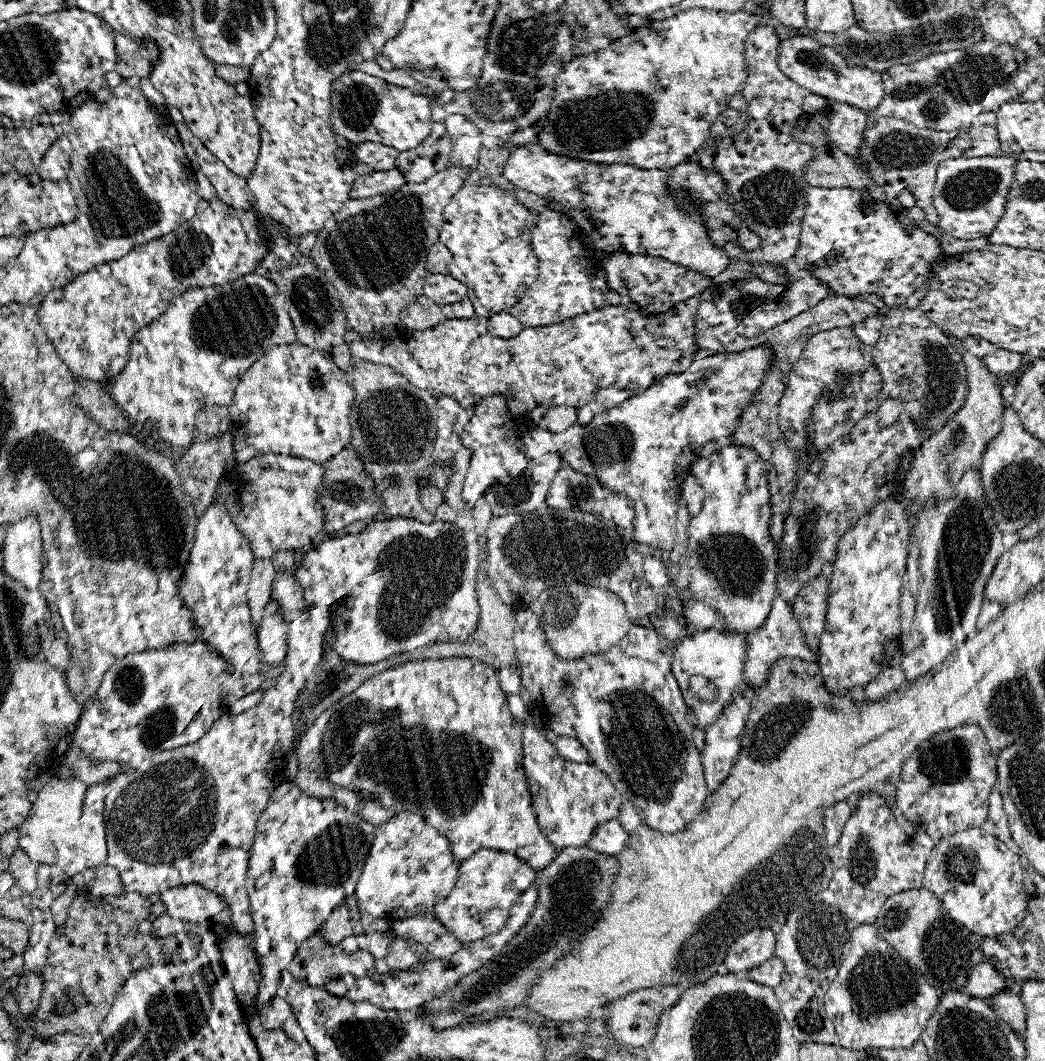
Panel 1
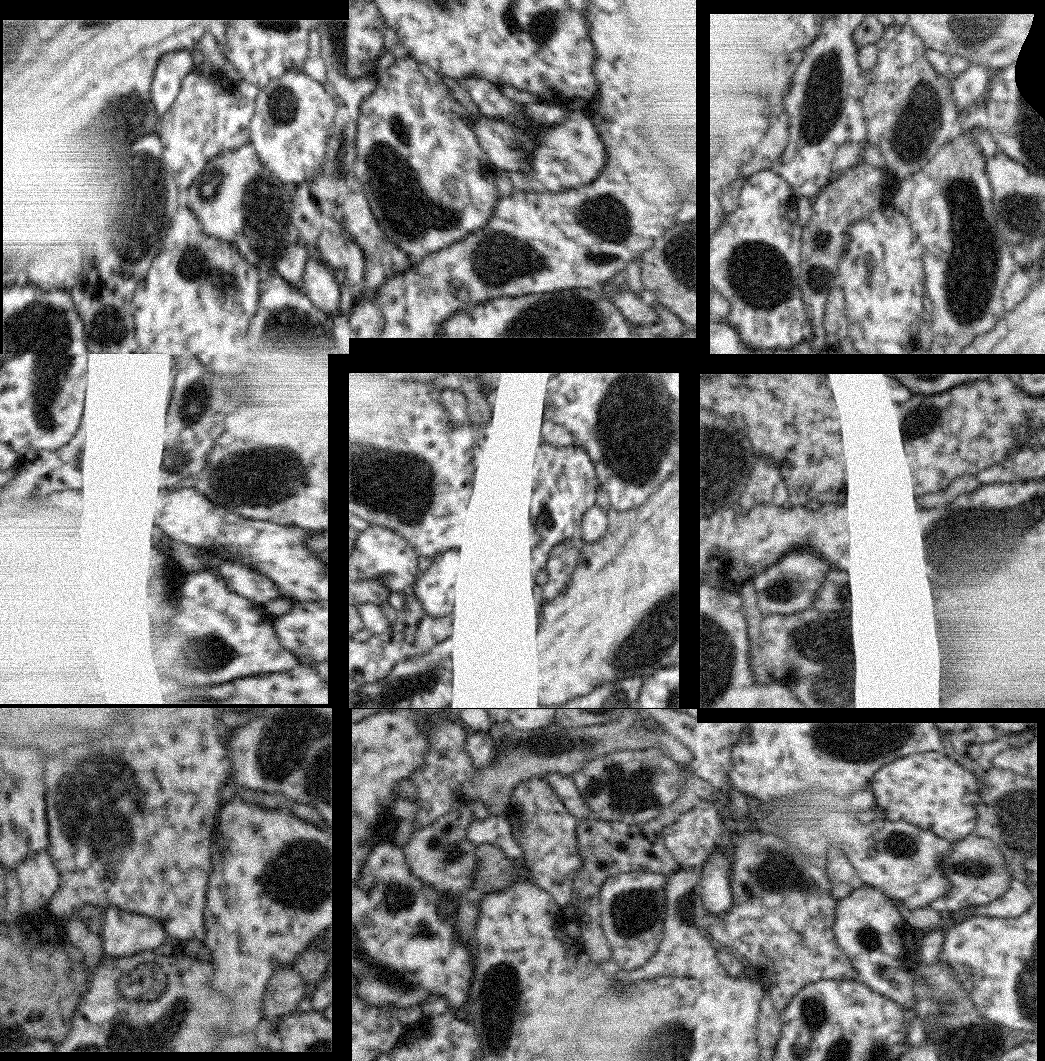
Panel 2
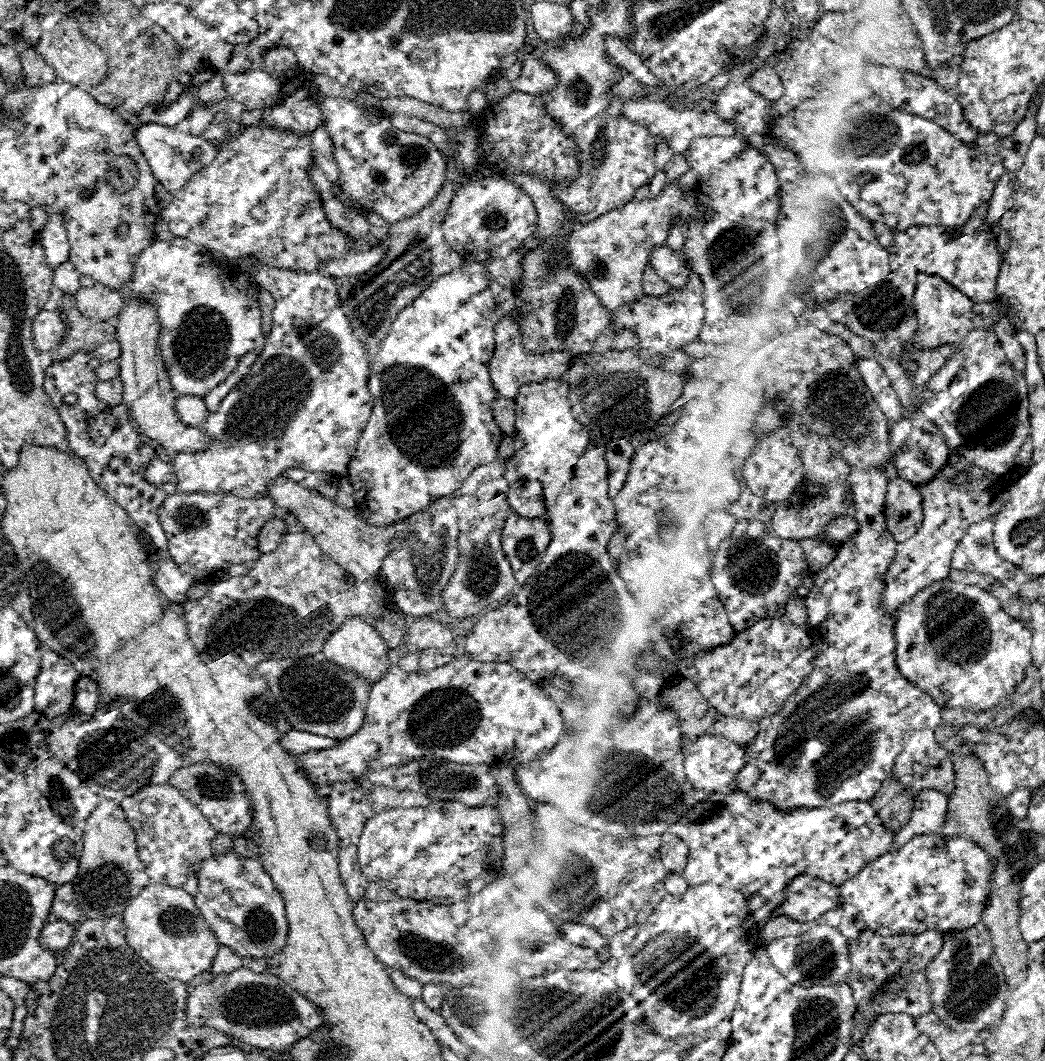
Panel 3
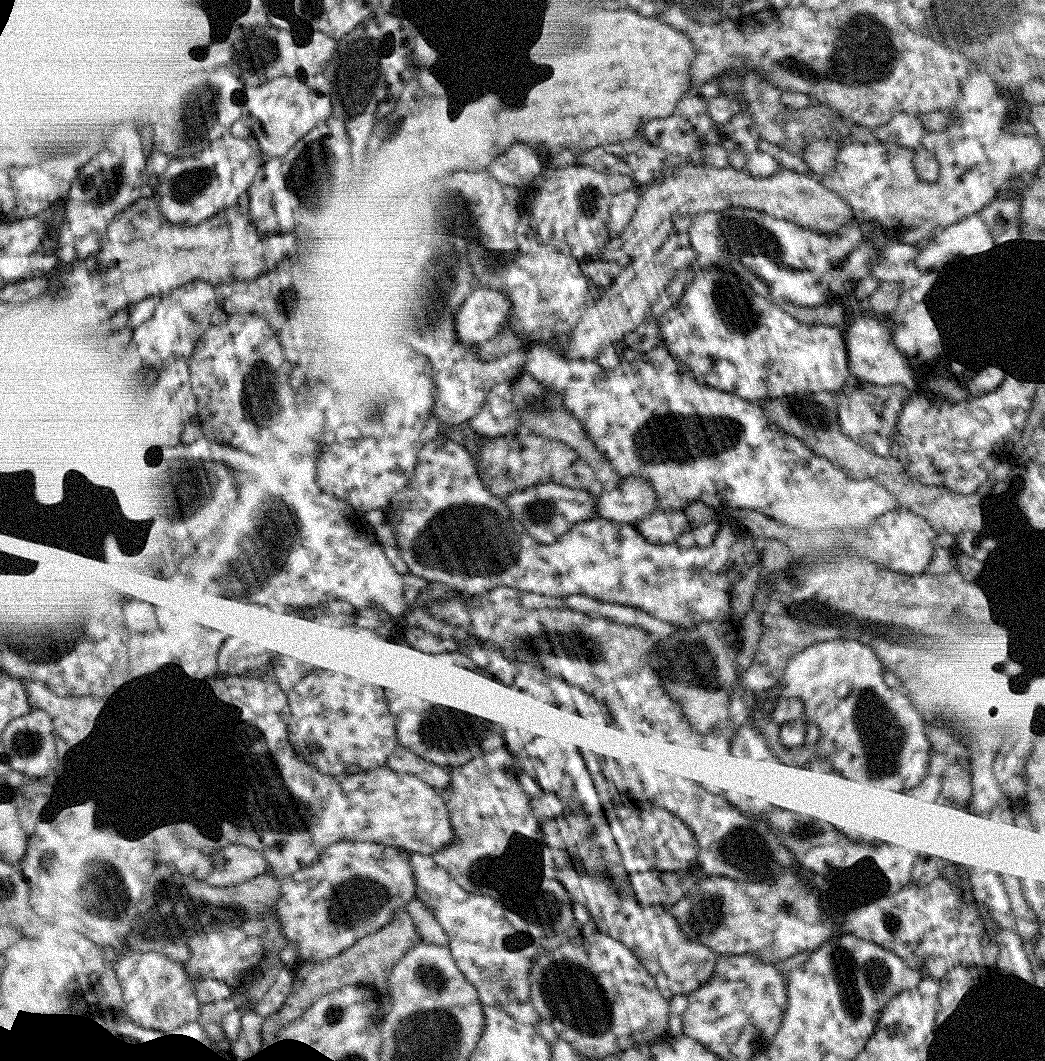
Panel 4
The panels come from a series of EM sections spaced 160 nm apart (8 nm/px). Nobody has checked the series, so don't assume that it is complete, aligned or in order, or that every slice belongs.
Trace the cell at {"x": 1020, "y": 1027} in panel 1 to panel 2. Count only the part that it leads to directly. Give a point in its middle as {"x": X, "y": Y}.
{"x": 321, "y": 288}

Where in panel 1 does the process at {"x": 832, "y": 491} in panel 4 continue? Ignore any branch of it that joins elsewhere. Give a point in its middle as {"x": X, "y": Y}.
{"x": 414, "y": 573}

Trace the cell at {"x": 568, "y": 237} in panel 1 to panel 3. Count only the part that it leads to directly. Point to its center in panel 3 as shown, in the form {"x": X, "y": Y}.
{"x": 755, "y": 573}

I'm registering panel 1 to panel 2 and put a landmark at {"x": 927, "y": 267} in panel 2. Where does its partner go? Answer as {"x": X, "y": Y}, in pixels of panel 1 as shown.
{"x": 919, "y": 558}

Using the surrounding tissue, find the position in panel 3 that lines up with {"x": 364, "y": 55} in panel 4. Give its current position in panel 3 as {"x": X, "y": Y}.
{"x": 100, "y": 756}

